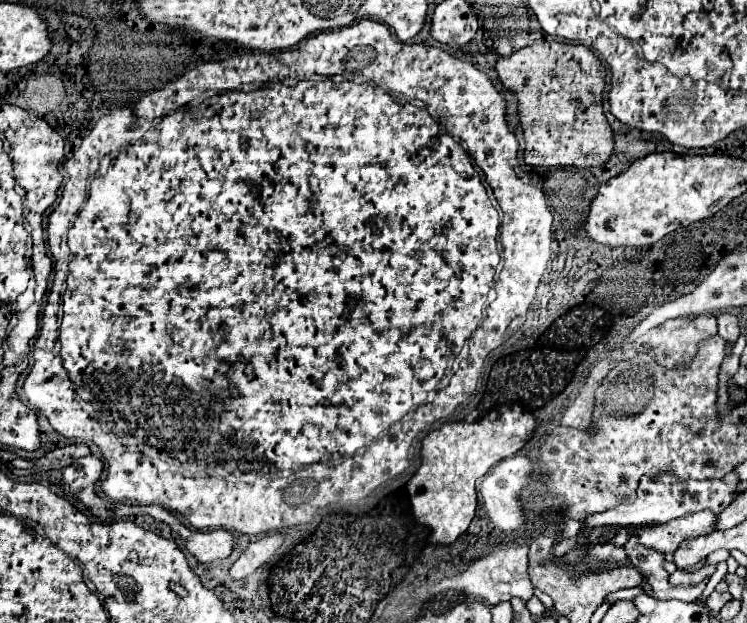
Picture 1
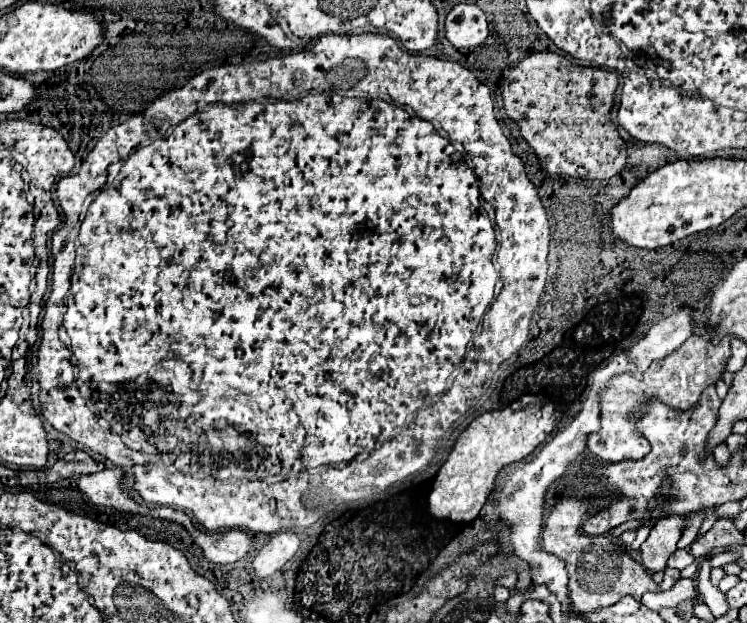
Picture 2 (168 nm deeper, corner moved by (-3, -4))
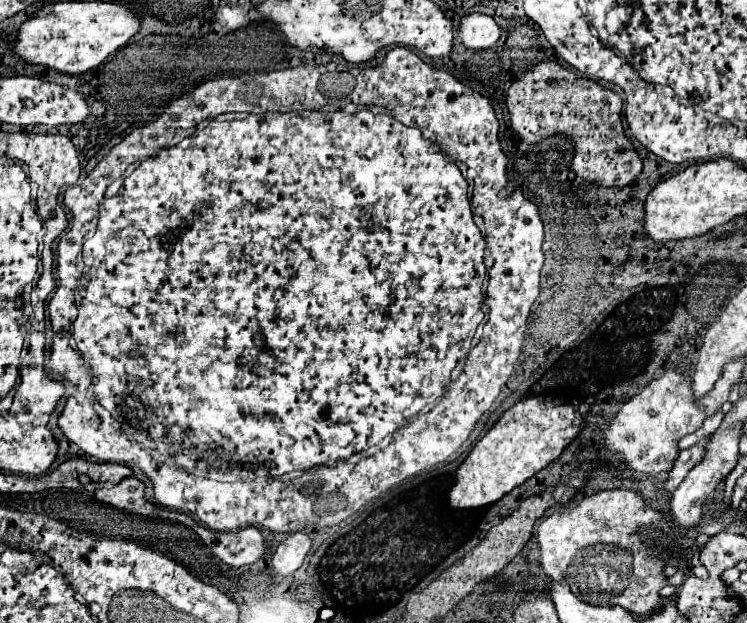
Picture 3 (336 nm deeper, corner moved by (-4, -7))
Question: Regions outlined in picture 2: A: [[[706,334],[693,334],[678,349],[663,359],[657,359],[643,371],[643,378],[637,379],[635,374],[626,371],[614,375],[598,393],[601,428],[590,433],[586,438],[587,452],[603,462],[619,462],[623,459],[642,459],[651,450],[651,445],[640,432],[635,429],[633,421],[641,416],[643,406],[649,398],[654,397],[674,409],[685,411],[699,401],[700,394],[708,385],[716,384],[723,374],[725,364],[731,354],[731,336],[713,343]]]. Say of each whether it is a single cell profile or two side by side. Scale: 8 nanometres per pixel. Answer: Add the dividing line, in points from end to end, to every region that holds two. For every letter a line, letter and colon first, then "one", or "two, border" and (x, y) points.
A: one

